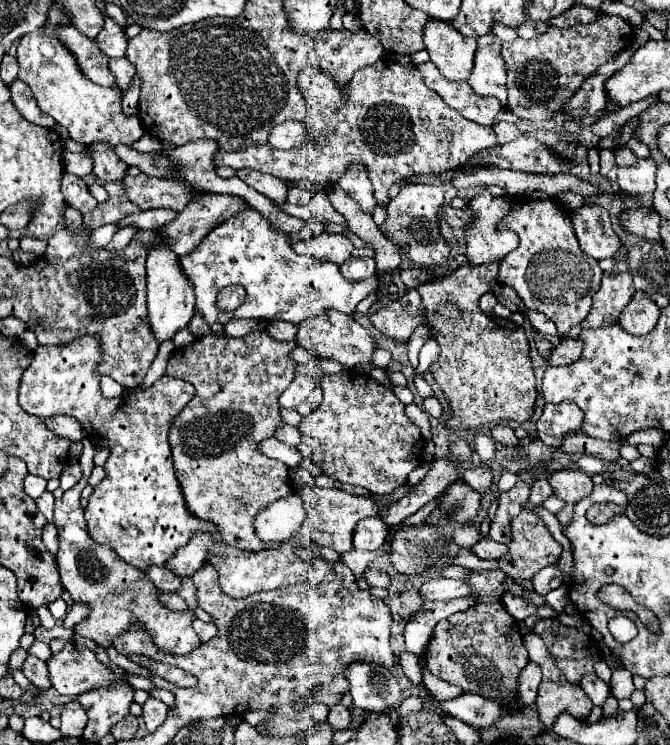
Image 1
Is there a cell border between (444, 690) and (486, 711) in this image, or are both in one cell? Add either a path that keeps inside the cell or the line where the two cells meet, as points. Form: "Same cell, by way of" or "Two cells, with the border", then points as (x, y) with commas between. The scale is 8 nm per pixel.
Two cells, with the border (441, 701), (450, 701), (454, 698), (459, 698), (463, 693)

